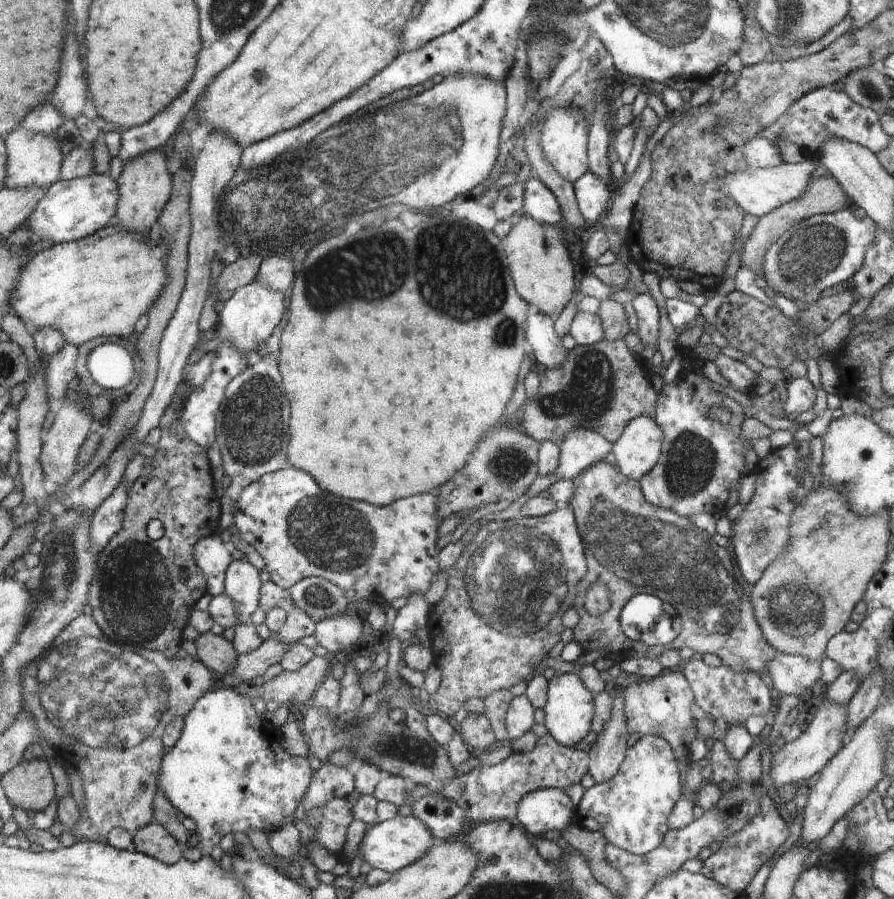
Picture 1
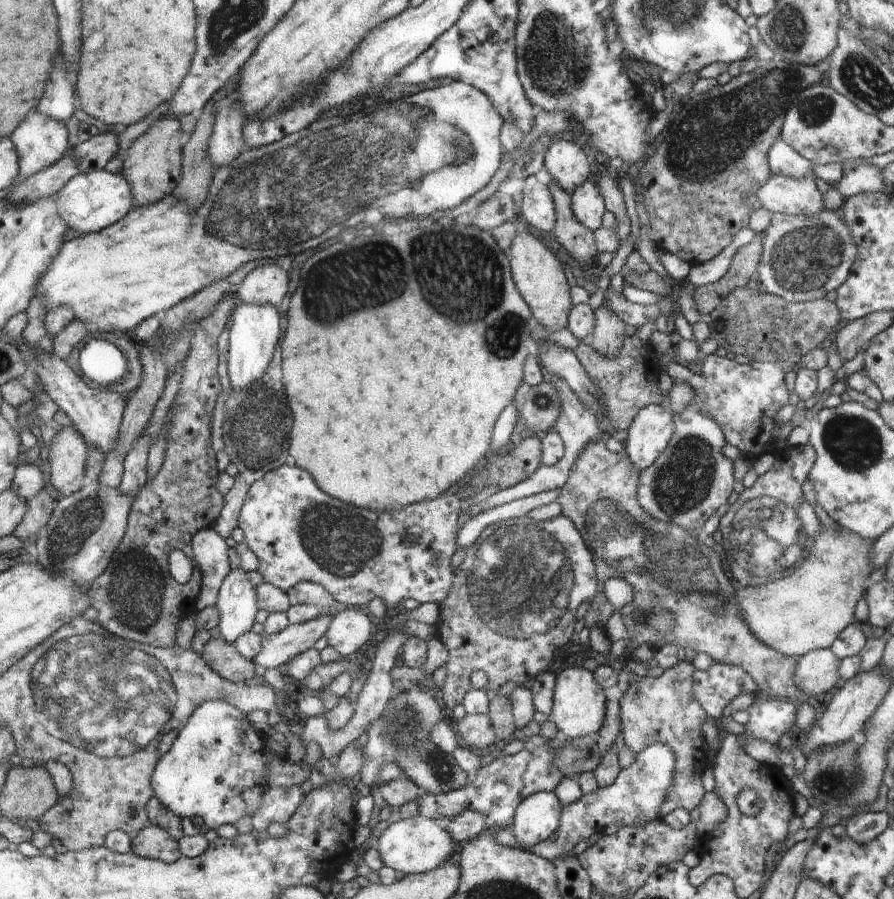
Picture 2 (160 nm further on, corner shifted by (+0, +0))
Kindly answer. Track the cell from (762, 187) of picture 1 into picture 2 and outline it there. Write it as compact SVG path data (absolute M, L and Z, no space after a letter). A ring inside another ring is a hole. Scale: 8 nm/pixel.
M772 175L758 191L761 208L790 215L818 215L826 210L826 200L818 191L814 178L801 179Z

